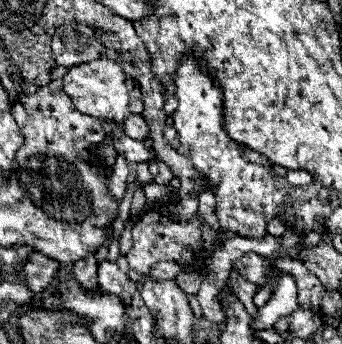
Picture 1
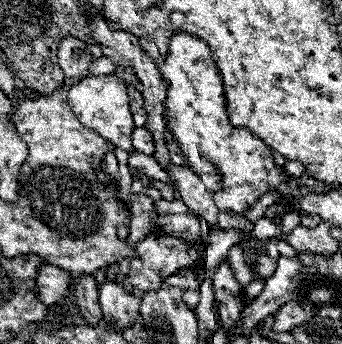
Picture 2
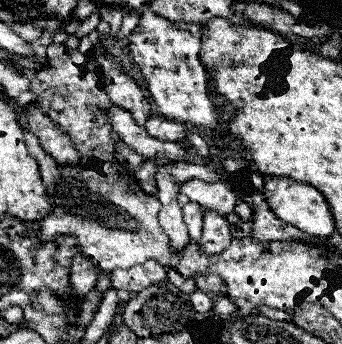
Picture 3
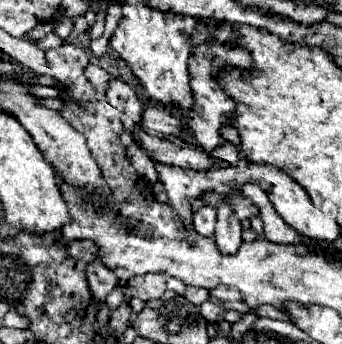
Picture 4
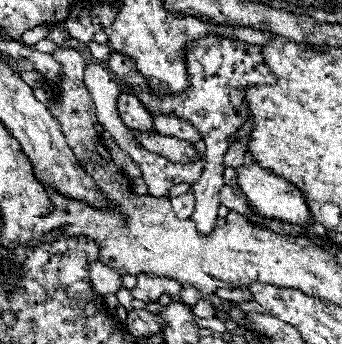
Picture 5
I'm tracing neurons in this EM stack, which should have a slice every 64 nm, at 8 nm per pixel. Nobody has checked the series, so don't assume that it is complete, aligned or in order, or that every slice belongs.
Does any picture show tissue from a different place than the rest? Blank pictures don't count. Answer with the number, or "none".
none

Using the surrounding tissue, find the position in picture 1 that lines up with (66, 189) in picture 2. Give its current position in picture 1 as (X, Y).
(64, 177)

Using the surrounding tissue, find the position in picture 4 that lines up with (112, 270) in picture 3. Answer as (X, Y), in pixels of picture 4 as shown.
(125, 277)

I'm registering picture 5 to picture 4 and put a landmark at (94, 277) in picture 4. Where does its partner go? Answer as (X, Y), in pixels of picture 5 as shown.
(91, 275)

